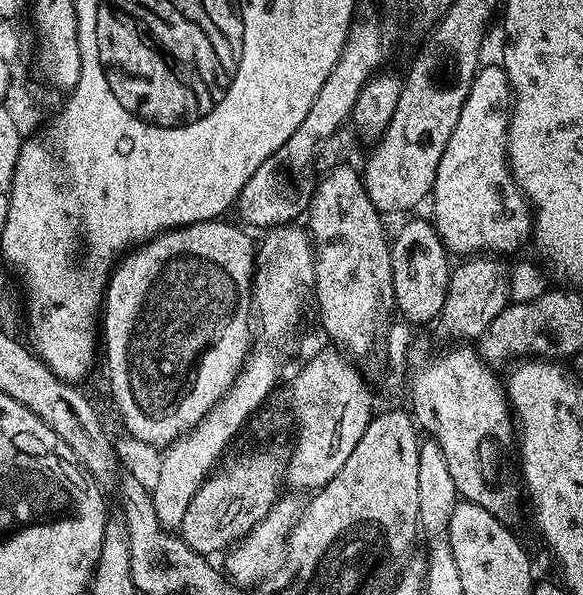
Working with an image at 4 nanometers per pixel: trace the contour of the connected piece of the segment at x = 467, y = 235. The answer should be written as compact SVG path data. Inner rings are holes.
M482 66L471 81L471 89L459 113L455 133L451 133L451 141L447 141L447 149L443 149L443 157L439 157L439 169L431 192L431 204L433 203L431 222L445 250L454 256L457 254L461 255L457 257L473 257L478 253L517 251L524 245L525 239L527 243L530 238L533 217L529 201L521 194L521 188L513 179L513 174L509 172L505 153L510 110L511 92L504 66Z

